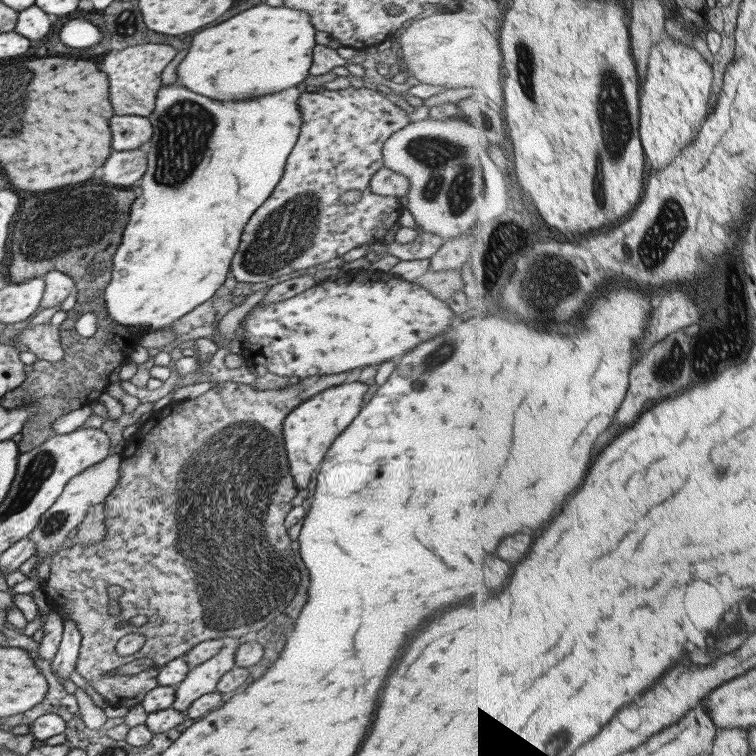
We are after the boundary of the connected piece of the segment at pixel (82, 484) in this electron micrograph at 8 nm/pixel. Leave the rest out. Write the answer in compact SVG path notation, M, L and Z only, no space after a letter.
M120 454L108 455L102 462L90 466L79 476L76 476L70 483L66 484L62 494L52 503L48 510L44 511L38 526L27 536L36 544L36 576L40 582L44 582L50 575L50 564L54 556L54 552L58 548L62 548L62 542L68 539L68 533L72 530L82 527L86 515L91 512L98 503L104 503L106 497L112 493L112 489L118 485L119 467L122 463Z

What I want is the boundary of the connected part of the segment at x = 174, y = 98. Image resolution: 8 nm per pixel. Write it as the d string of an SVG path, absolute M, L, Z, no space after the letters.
M177 82L160 87L158 96L156 96L156 108L149 116L153 134L145 148L147 171L140 179L142 194L136 197L132 203L128 224L124 228L121 243L113 256L111 280L104 294L107 314L114 320L114 323L130 326L130 328L140 328L142 335L146 336L147 333L156 332L164 326L173 325L176 320L180 320L182 316L214 296L214 293L224 284L230 273L231 264L238 250L246 223L258 210L258 207L262 206L272 194L283 175L287 158L297 144L302 126L302 116L300 116L300 108L298 108L300 94L300 88L292 87L286 92L278 92L274 96L264 96L258 100L218 102L218 100L210 100L206 96L198 96Z

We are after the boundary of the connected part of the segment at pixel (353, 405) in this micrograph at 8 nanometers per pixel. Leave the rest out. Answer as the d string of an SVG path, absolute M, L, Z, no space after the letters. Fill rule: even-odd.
M352 382L352 384L340 384L334 388L328 388L314 398L306 400L298 408L294 408L288 418L283 422L283 437L286 438L287 458L290 458L290 474L294 476L293 480L296 488L307 488L312 474L317 472L320 462L324 460L328 448L334 442L334 439L344 428L358 416L364 404L364 394L368 392L366 384Z

